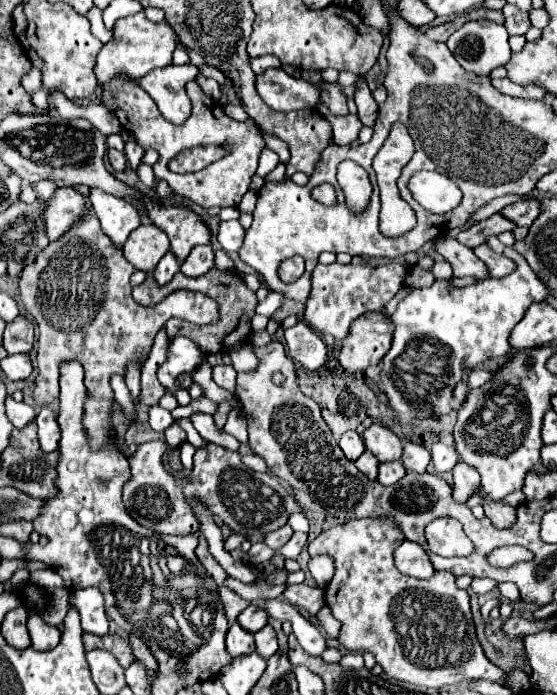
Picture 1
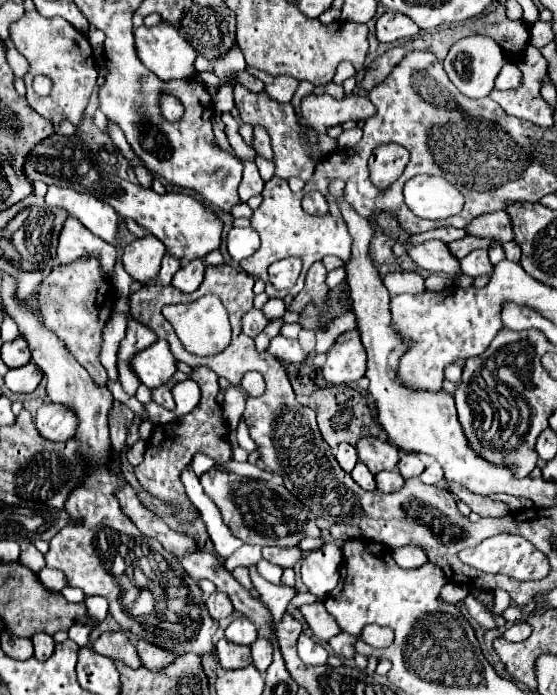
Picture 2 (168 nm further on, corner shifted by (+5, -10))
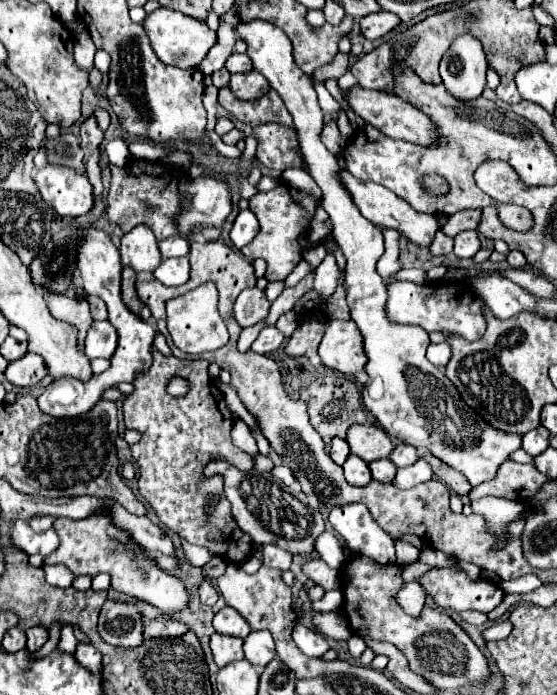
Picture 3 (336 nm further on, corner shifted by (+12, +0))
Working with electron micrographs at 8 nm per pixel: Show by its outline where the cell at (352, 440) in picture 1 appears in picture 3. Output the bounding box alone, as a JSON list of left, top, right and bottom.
[330,438,350,464]

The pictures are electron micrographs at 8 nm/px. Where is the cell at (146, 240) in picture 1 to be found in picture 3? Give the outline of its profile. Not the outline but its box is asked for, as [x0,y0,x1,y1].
[120,226,162,272]

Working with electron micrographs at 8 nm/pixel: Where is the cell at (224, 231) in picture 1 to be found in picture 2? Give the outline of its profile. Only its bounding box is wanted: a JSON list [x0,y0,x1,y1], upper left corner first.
[227,228,259,260]

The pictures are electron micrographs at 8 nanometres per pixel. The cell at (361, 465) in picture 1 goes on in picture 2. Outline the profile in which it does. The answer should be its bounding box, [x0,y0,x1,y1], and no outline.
[351,464,375,490]

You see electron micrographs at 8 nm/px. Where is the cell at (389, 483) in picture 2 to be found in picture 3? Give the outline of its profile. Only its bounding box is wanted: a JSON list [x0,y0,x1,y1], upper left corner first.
[368,458,396,482]

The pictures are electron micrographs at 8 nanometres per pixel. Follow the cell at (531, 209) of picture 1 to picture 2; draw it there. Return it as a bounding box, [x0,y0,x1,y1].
[465,210,513,244]

